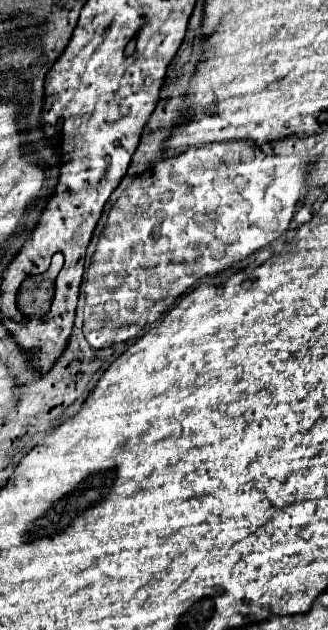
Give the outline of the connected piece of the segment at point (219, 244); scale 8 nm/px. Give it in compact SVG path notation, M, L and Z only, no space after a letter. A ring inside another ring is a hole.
M228 141L222 145L202 145L198 149L190 149L190 151L182 153L178 157L162 159L156 165L152 165L150 169L146 169L146 173L142 173L142 177L140 175L134 177L130 181L130 185L124 189L124 193L118 197L118 201L110 207L106 225L100 233L100 241L96 245L96 251L92 255L90 267L88 267L86 285L84 285L84 291L86 291L84 337L90 343L90 347L92 349L106 349L106 347L112 347L116 343L126 343L128 339L138 335L140 327L154 323L170 307L170 299L184 295L194 283L198 283L204 277L216 277L216 275L230 271L240 261L244 261L248 255L256 253L258 249L264 249L274 239L278 239L288 229L288 225L294 217L298 199L300 199L304 185L306 185L306 175L308 175L308 165L300 153L292 153L292 155L282 157L282 155L274 155L274 153L264 153L258 145L254 145L250 141Z

